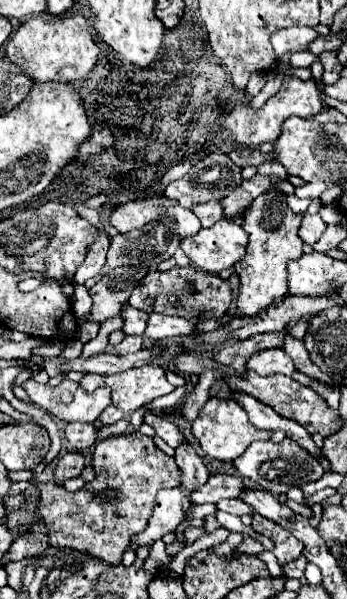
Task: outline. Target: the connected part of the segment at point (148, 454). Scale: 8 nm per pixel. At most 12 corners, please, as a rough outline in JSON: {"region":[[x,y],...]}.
{"region":[[141,432],[95,446],[77,492],[37,484],[51,546],[121,564],[175,458]]}

